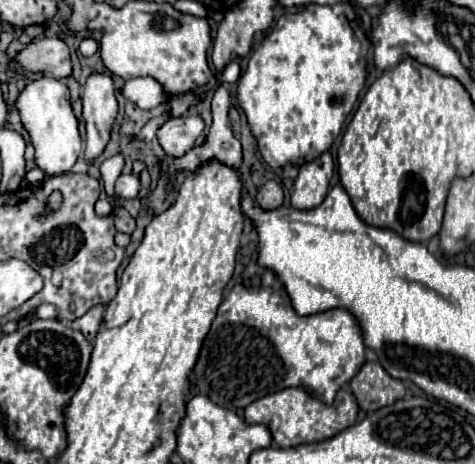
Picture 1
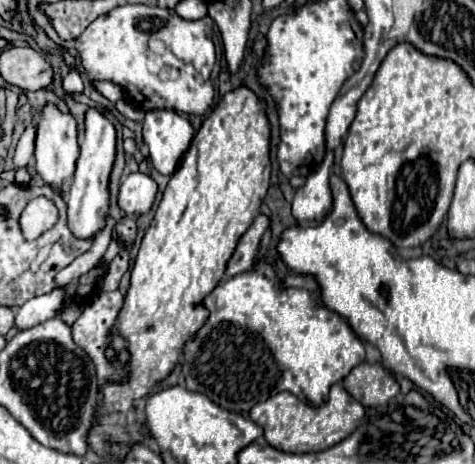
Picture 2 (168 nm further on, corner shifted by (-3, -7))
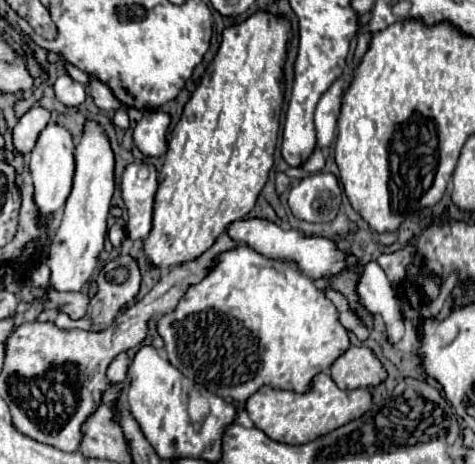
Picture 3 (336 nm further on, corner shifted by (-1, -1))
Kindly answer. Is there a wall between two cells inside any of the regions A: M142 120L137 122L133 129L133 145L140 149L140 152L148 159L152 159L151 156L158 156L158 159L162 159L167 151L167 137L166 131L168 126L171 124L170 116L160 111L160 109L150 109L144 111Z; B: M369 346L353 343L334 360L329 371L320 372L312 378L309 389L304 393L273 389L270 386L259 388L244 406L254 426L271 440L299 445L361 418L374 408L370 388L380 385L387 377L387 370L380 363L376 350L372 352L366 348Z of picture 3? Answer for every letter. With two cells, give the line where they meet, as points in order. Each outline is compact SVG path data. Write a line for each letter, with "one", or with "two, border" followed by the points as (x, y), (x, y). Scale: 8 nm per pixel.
A: one
B: two, border (329, 371), (331, 379), (342, 389), (353, 389), (356, 387), (367, 387), (369, 389)

